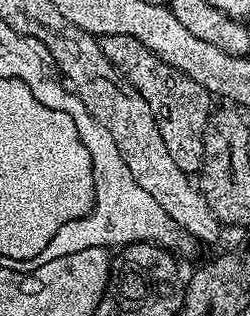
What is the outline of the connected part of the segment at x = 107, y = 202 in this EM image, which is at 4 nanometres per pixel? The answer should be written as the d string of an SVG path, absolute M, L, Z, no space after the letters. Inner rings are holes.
M69 90L60 96L55 95L53 101L53 108L67 112L74 121L79 140L91 156L93 211L87 218L75 216L70 220L47 247L46 256L55 260L68 254L78 254L83 250L110 248L109 246L115 245L116 242L119 242L118 244L150 242L178 255L191 253L193 246L195 247L194 239L188 237L185 231L175 224L175 220L171 220L171 216L163 212L159 204L155 204L155 200L148 192L143 192L143 188L139 188L135 176L131 176L131 168L127 168L123 156L119 156L119 148L115 148L115 140L111 134L103 129L89 112L81 114L84 107L83 102Z

